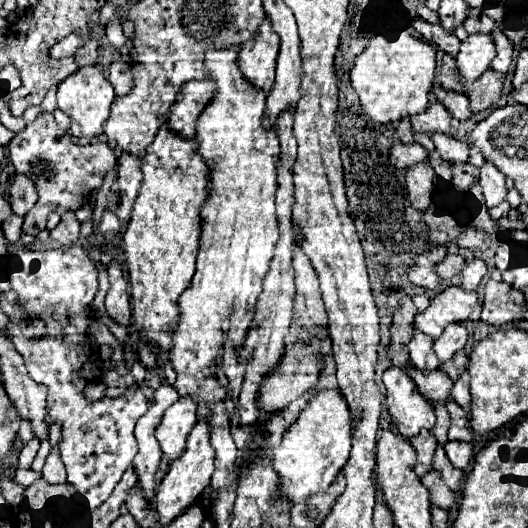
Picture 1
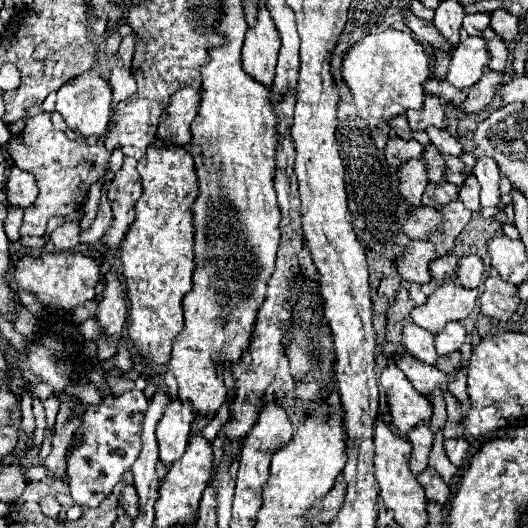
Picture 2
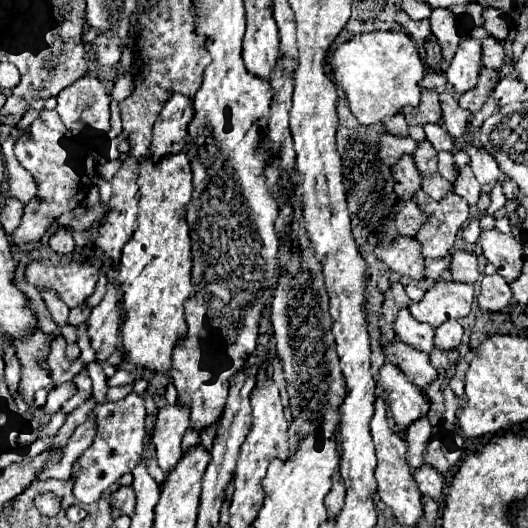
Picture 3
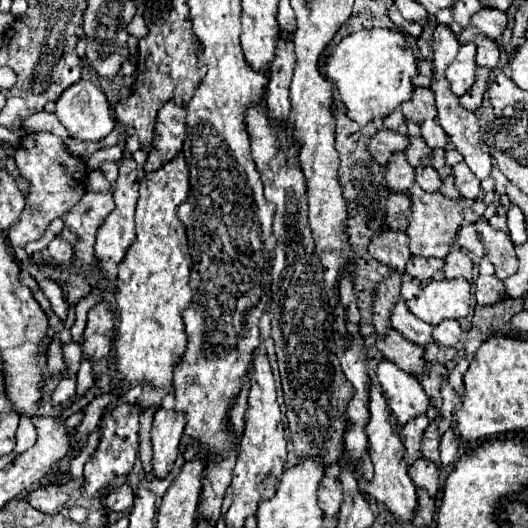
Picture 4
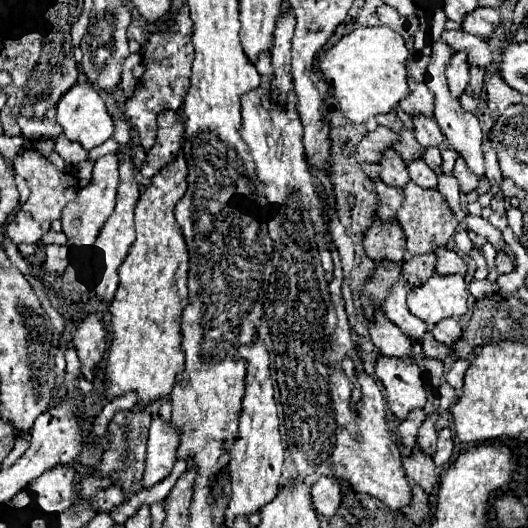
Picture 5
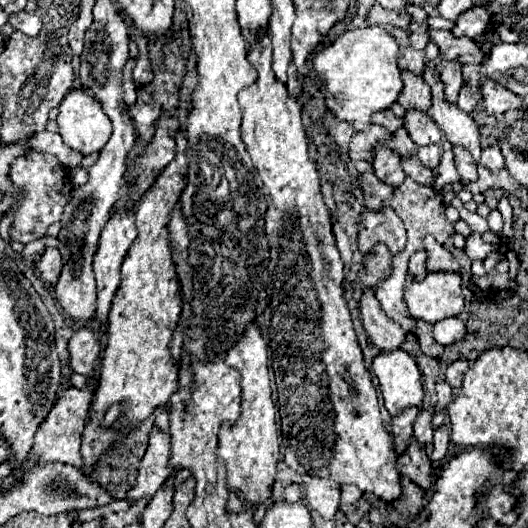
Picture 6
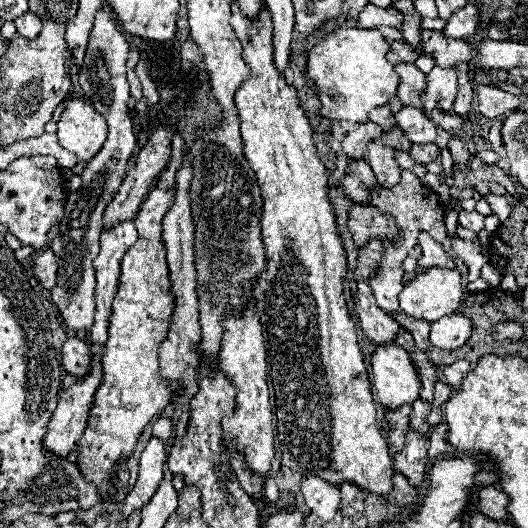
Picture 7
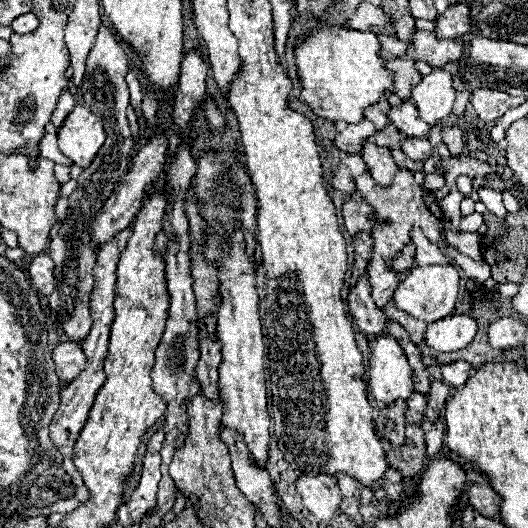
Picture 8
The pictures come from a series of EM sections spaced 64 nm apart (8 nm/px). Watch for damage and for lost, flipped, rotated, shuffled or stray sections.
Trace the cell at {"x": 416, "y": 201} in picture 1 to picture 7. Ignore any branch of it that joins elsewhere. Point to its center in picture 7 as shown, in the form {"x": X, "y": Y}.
{"x": 387, "y": 172}

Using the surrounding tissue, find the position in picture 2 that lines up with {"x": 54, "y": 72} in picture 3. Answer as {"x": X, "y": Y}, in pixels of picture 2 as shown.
{"x": 54, "y": 72}

